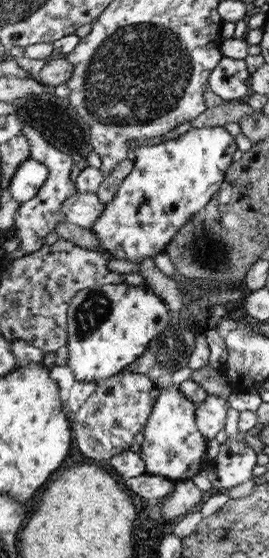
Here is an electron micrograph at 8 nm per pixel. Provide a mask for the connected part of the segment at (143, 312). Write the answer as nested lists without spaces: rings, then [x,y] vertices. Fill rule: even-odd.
[[[122,282],[82,289],[73,297],[68,311],[68,366],[74,379],[98,382],[125,372],[148,349],[149,343],[168,328],[169,310],[150,286]]]

